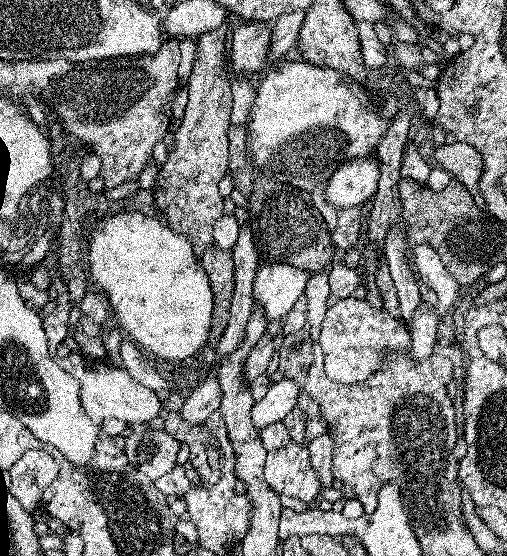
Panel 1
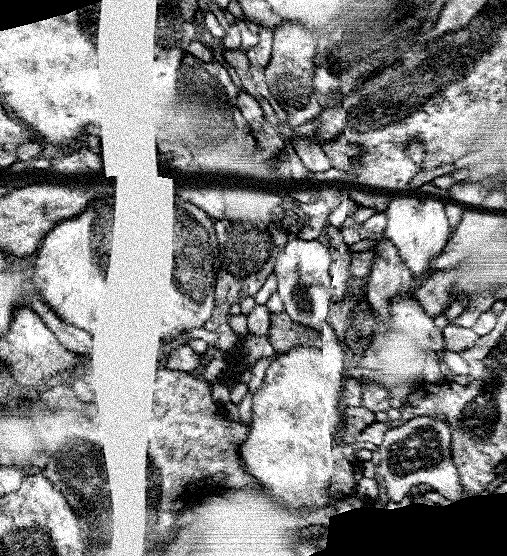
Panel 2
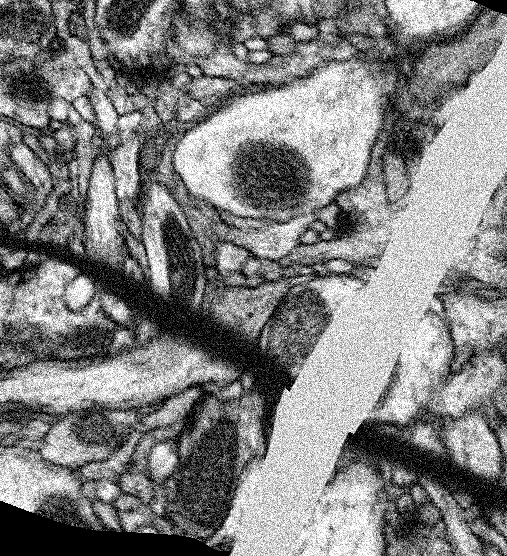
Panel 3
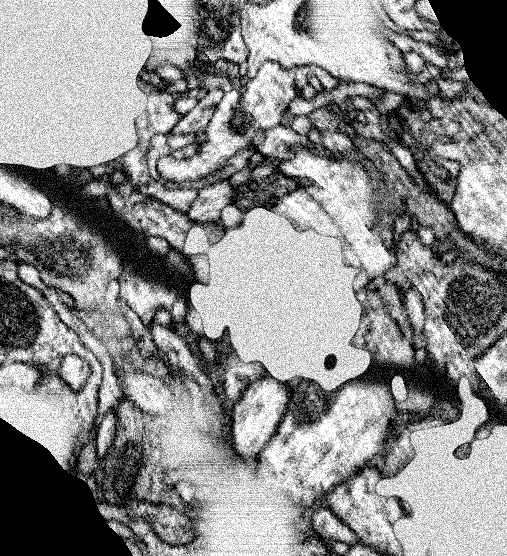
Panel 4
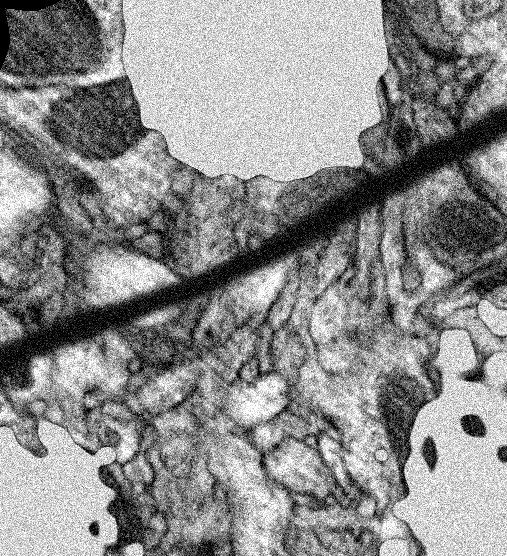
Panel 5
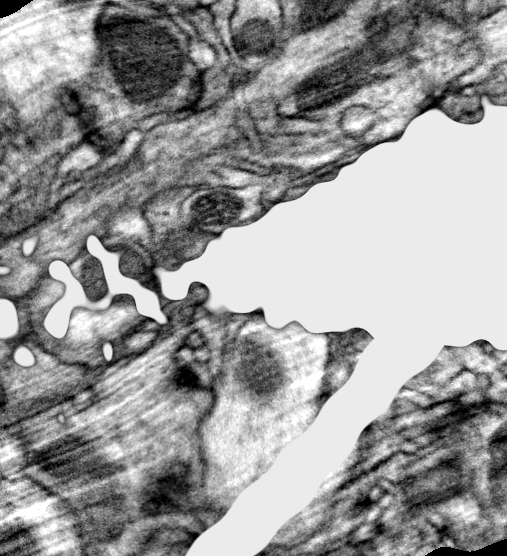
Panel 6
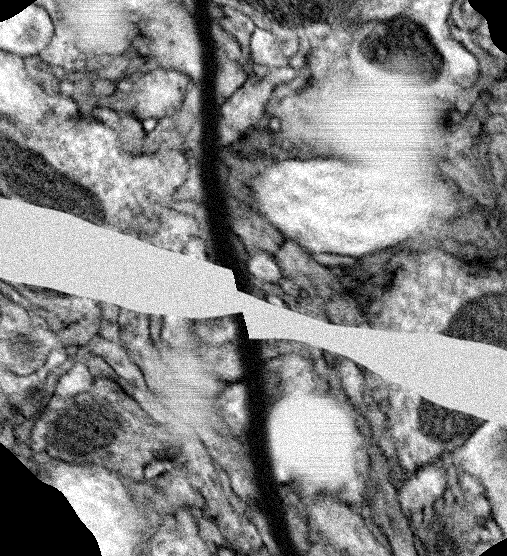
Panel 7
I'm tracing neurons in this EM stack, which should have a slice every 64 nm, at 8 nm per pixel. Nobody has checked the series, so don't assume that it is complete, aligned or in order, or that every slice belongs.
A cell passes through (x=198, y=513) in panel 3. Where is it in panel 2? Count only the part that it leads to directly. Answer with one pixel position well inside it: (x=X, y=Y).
(x=212, y=124)

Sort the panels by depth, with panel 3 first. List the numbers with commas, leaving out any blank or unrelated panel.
3, 6, 2, 7, 5, 1, 4

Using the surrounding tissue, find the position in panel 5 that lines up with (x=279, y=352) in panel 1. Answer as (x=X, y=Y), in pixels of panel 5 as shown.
(x=268, y=341)

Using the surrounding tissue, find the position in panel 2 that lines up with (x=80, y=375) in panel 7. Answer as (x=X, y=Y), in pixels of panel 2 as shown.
(x=261, y=127)

